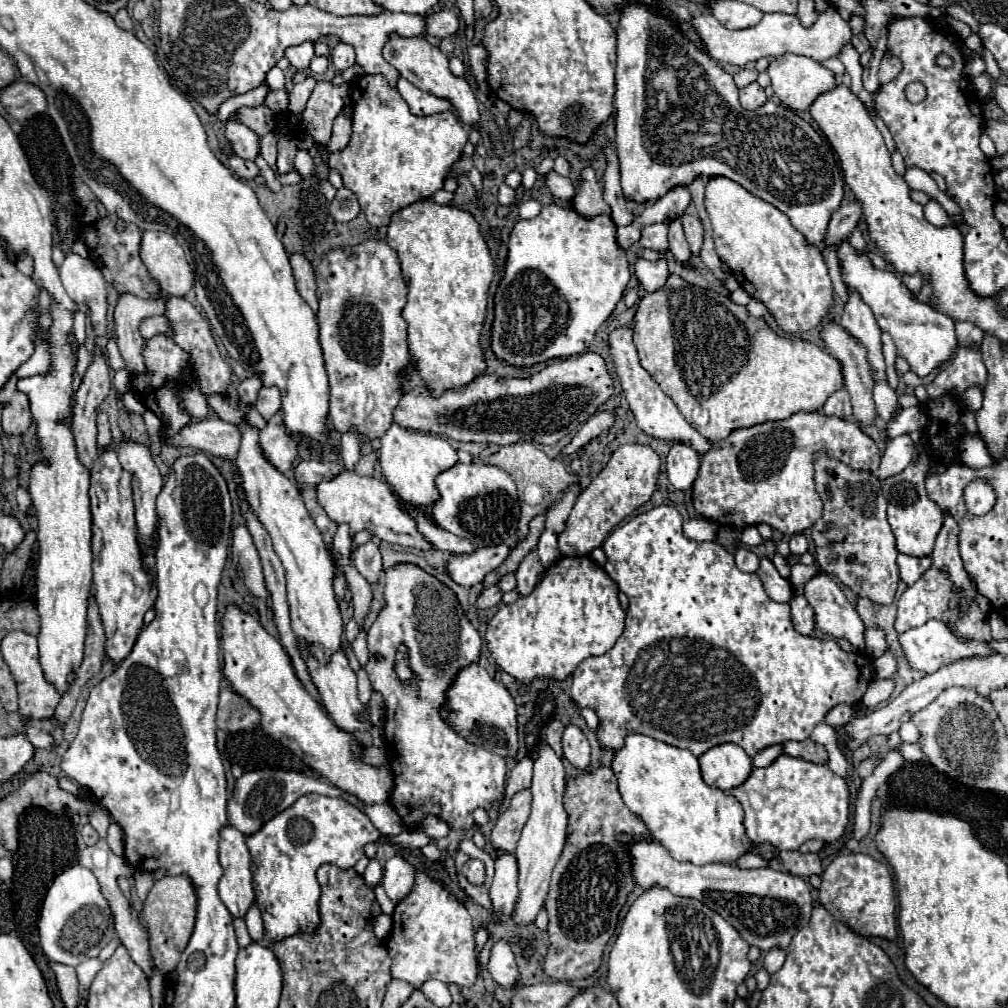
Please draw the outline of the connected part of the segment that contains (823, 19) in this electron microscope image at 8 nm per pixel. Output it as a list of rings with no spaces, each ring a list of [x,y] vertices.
[[[833,9],[823,11],[811,29],[801,27],[795,15],[785,15],[785,13],[767,13],[755,27],[741,29],[741,31],[725,29],[719,21],[715,21],[713,15],[703,13],[691,19],[691,27],[699,35],[703,49],[709,53],[709,57],[713,57],[719,63],[731,63],[737,67],[755,63],[761,57],[779,57],[783,53],[795,53],[795,55],[811,57],[815,61],[823,61],[823,59],[835,57],[839,49],[851,41],[849,23],[845,23],[839,17],[839,13]]]

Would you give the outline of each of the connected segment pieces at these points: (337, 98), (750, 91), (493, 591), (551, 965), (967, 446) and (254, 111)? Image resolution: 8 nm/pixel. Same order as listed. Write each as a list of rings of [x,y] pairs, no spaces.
[[[317,83],[307,107],[303,111],[303,121],[307,133],[319,145],[325,145],[331,138],[331,125],[335,117],[341,113],[343,105],[351,103],[349,85],[333,85],[333,83]]]
[[[755,81],[755,83],[751,83],[751,85],[747,85],[747,87],[743,87],[739,91],[739,101],[741,101],[743,109],[751,109],[753,111],[753,109],[761,107],[767,101],[767,97],[765,97],[765,91]]]
[[[491,585],[479,593],[475,605],[477,605],[477,609],[491,609],[501,603],[501,595],[503,595],[503,591],[497,585]]]
[[[599,767],[567,779],[563,803],[569,813],[567,843],[553,869],[545,901],[549,913],[549,949],[543,959],[543,973],[555,981],[575,983],[599,969],[603,949],[615,933],[619,913],[637,885],[631,871],[631,855],[627,855],[627,843],[621,841],[621,835],[651,839],[651,833],[641,817],[631,813],[621,801],[611,767]]]
[[[965,435],[961,439],[957,451],[959,451],[959,461],[973,469],[995,463],[995,459],[991,459],[991,455],[987,455],[987,443],[983,443],[983,439],[979,439],[979,435]]]
[[[265,105],[241,107],[241,109],[237,109],[235,119],[239,123],[247,125],[251,131],[255,131],[257,137],[263,137],[265,133],[271,133],[273,127],[275,127],[275,113]]]

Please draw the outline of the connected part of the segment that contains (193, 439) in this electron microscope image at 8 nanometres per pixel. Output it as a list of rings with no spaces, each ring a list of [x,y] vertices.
[[[219,417],[203,419],[199,423],[189,423],[173,439],[163,439],[163,429],[159,431],[161,441],[173,447],[193,447],[207,455],[221,457],[225,461],[235,461],[241,443],[241,431],[233,423],[225,423]]]

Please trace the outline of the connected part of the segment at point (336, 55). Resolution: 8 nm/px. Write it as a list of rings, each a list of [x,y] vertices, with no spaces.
[[[339,43],[333,51],[331,51],[331,59],[333,59],[333,65],[337,67],[337,71],[345,71],[347,67],[355,65],[355,51],[351,45],[347,43]]]

